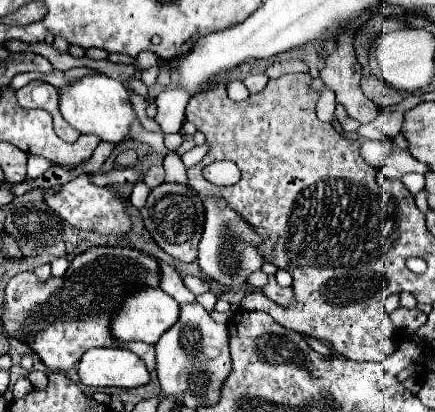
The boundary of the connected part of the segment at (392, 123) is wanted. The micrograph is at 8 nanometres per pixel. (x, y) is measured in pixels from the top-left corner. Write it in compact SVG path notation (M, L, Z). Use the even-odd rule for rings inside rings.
M410 97L406 99L402 105L392 105L392 107L384 107L380 109L380 115L366 123L366 125L360 125L356 129L356 133L362 137L362 139L394 139L400 129L402 129L402 123L404 123L404 111L410 109L412 105L416 105L416 97Z

